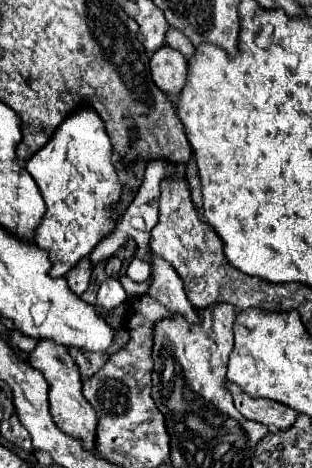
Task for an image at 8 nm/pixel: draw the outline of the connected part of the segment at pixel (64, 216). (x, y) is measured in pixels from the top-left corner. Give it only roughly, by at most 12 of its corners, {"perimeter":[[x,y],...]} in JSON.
{"perimeter":[[74,112],[26,168],[60,278],[116,226],[104,122]]}

